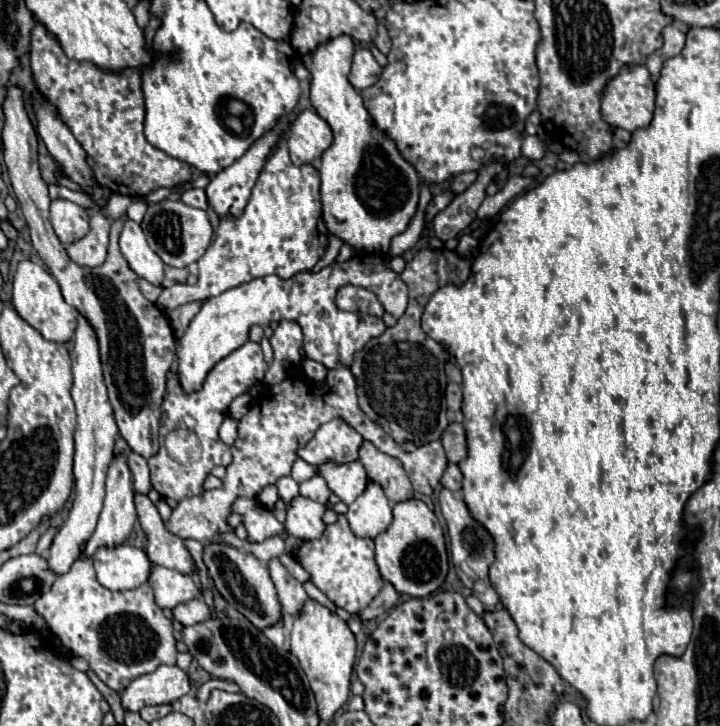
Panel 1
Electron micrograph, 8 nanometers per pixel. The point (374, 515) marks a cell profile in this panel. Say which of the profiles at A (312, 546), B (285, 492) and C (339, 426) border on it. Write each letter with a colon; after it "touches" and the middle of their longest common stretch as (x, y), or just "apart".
A: touches (353, 531)
B: apart
C: apart

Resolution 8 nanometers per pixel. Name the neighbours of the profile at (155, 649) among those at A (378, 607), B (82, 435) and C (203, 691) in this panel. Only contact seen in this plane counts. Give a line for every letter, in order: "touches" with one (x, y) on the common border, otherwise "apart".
A: apart
B: touches (71, 565)
C: apart

